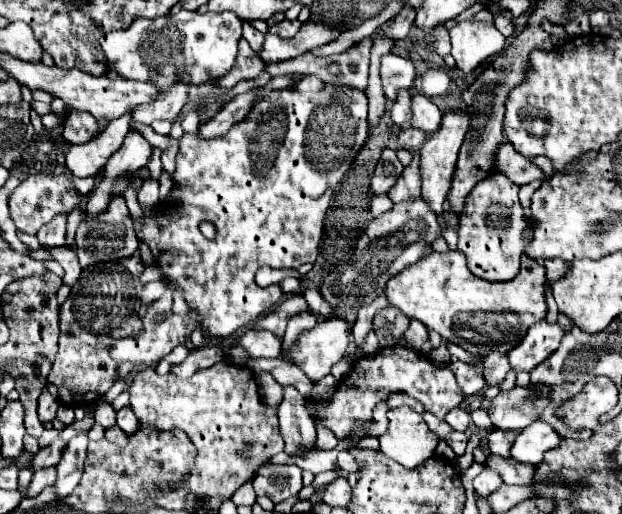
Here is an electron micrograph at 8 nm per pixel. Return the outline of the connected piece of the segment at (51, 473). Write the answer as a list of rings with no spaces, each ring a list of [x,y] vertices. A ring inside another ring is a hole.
[[[52,466],[52,468],[42,468],[42,470],[38,470],[38,472],[34,474],[32,482],[30,482],[28,492],[26,492],[24,496],[36,496],[36,494],[42,492],[46,486],[54,484],[54,478],[56,478],[56,470],[54,470],[54,466]]]

